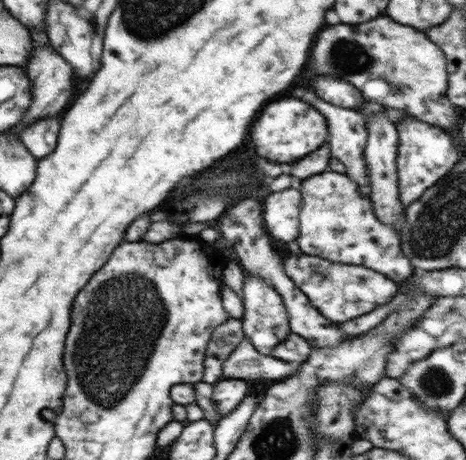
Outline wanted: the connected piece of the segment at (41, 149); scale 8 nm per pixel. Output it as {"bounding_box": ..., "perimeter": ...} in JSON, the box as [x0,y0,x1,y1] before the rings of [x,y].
{"bounding_box":[20,115,60,161],"perimeter":[[[60,115],[52,119],[39,119],[40,123],[32,123],[30,127],[20,133],[20,140],[38,161],[50,155],[58,143],[60,133]]]}

